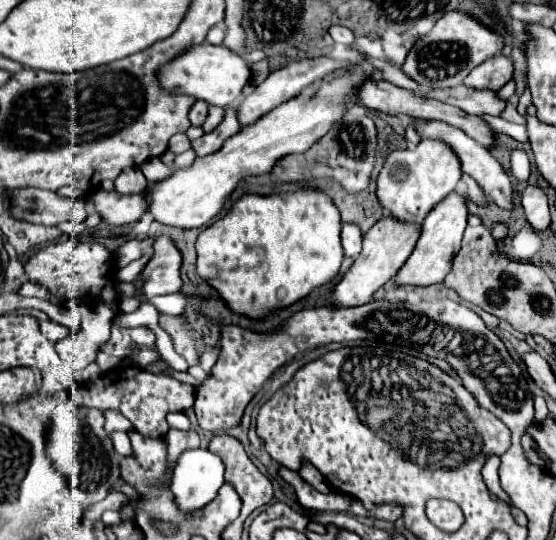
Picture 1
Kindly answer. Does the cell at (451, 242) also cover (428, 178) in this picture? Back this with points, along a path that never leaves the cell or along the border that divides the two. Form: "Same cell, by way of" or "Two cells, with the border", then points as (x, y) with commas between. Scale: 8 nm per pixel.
Two cells, with the border (421, 225), (425, 221), (427, 214), (441, 200), (448, 198), (451, 192), (456, 191)

